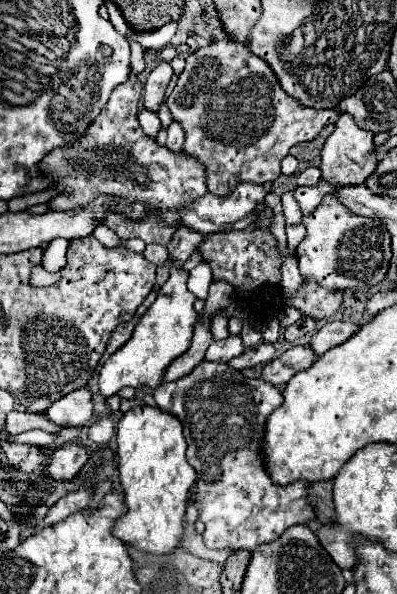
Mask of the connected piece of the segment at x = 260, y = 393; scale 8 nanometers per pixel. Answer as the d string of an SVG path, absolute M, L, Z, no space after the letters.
M199 363L189 375L163 383L153 393L159 409L179 417L183 421L183 433L187 437L187 461L197 471L195 483L195 507L199 509L199 519L205 525L203 541L211 549L247 549L255 551L263 543L271 543L285 529L297 523L309 523L315 519L315 509L307 497L309 481L295 481L287 487L273 483L265 455L265 423L273 409L283 403L283 395L277 387L261 379L247 379L237 369L231 369L227 363Z

